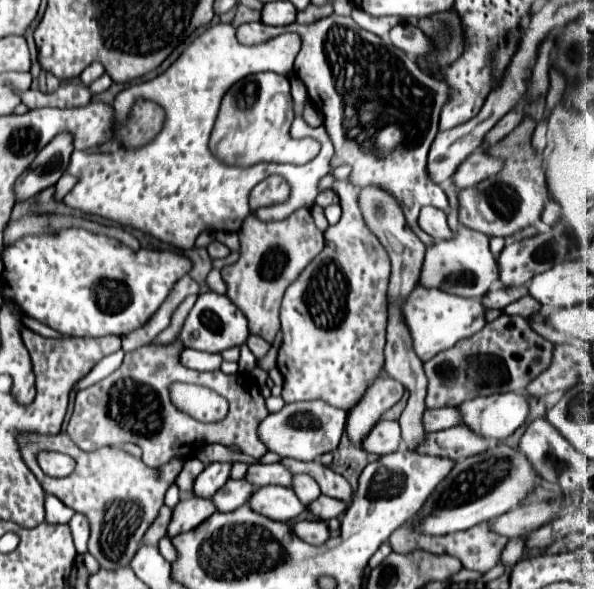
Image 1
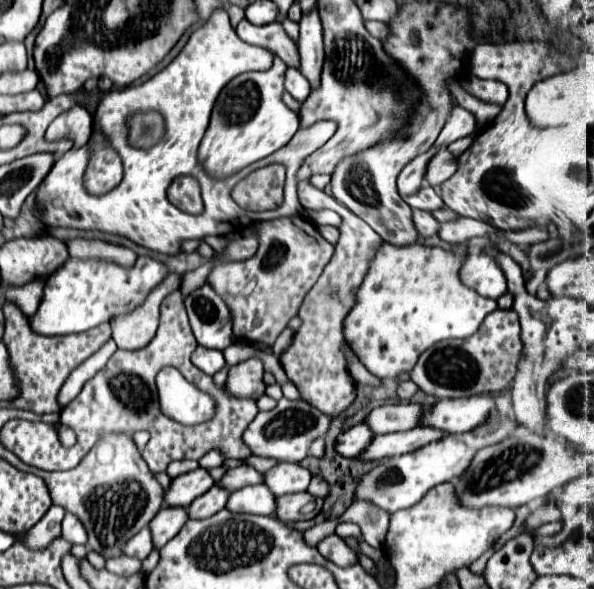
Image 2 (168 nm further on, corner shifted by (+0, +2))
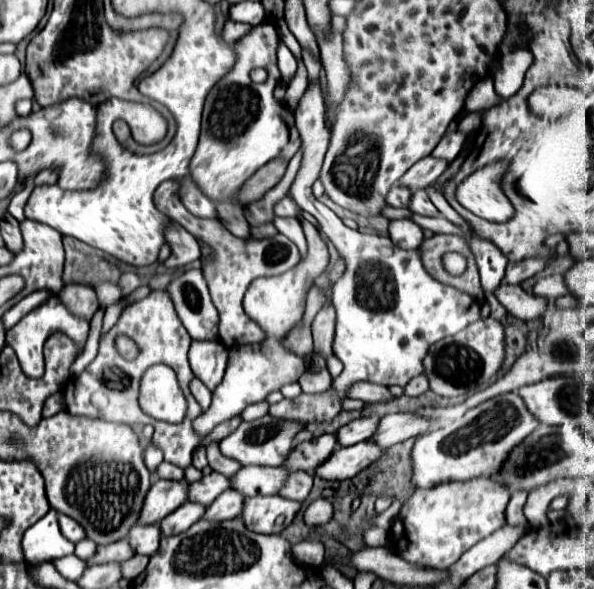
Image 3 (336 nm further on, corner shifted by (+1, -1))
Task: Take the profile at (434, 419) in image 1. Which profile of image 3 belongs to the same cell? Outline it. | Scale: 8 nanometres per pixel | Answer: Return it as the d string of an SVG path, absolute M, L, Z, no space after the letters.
M361 416L361 418L341 426L337 432L341 446L353 446L357 442L369 440L377 432L379 420L381 420L381 416Z

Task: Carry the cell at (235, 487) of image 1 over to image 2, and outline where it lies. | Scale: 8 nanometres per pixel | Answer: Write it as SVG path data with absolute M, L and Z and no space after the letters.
M214 485L210 491L206 491L206 495L200 495L194 499L194 503L188 505L188 519L208 519L210 515L222 511L228 495L230 493L226 489Z

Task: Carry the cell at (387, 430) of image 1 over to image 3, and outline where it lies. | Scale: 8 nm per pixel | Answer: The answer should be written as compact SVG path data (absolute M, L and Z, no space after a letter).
M323 434L319 438L313 438L311 442L299 444L291 452L289 462L285 462L285 466L293 472L305 470L305 472L313 474L317 470L317 466L321 466L321 462L325 462L337 448L339 448L337 436L335 434Z

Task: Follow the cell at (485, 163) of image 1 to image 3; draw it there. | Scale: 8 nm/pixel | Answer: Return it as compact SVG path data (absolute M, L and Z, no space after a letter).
M425 156L419 162L415 162L415 166L411 166L407 170L407 174L399 178L399 182L403 186L407 186L411 192L429 188L447 170L447 166L449 166L449 162L441 162L441 158Z

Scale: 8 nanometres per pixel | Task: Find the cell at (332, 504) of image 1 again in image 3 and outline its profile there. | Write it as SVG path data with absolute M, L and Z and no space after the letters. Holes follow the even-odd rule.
M255 496L245 500L243 522L249 530L259 534L281 534L299 512L301 504L281 496ZM285 516L285 524L277 524L277 518Z

